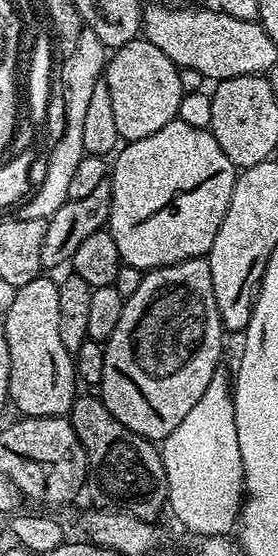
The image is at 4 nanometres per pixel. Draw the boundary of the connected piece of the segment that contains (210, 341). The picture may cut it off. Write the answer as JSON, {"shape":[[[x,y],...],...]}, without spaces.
{"shape":[[[194,257],[176,265],[144,272],[137,291],[123,302],[121,319],[113,327],[113,335],[105,343],[105,371],[101,396],[105,407],[129,431],[141,435],[152,443],[162,443],[189,415],[197,399],[205,395],[209,379],[220,372],[219,356],[223,353],[223,320],[219,318],[213,295],[213,275],[209,263]]]}

